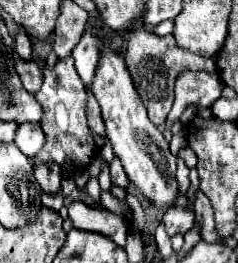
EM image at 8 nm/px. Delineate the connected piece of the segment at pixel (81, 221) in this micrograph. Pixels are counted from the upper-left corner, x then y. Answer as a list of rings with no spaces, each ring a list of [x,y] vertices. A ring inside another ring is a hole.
[[[74,199],[68,205],[68,215],[76,229],[110,235],[118,245],[124,247],[126,233],[128,233],[128,223],[124,215],[116,215],[106,209],[94,209],[88,203],[78,201],[78,199]]]

